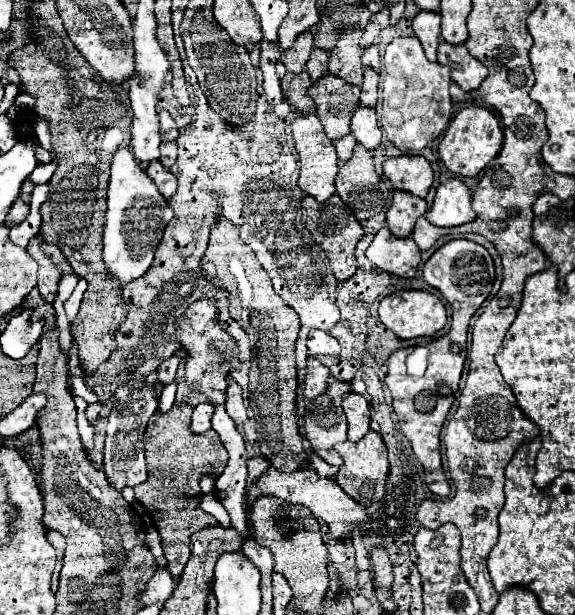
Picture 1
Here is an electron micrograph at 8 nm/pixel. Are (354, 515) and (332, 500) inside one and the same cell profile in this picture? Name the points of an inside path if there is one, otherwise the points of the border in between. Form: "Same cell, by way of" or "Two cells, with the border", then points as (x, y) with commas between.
Same cell, by way of (339, 513)

